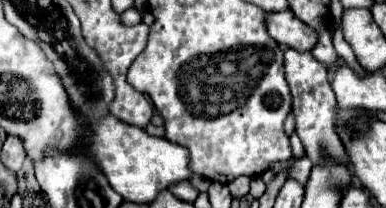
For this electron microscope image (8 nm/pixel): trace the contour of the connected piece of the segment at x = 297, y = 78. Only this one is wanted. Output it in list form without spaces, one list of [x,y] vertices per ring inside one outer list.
[[[285,50],[285,78],[291,88],[293,96],[293,112],[295,112],[295,132],[299,134],[307,156],[313,162],[319,162],[323,156],[337,158],[347,164],[347,154],[343,150],[343,144],[335,132],[335,122],[337,122],[337,100],[335,94],[329,86],[327,70],[321,66],[317,58],[313,58],[311,52],[297,52],[297,50]]]

